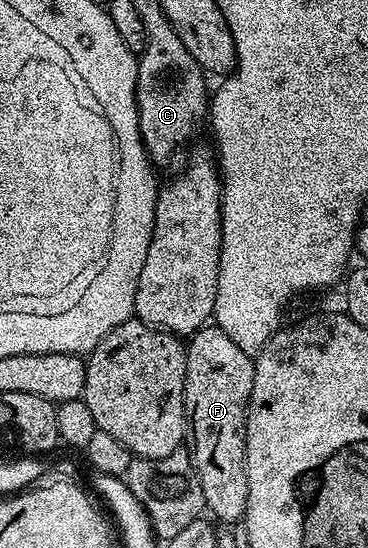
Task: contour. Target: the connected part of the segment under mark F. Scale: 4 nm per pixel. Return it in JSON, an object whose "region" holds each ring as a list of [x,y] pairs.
{"region":[[[210,323],[186,345],[186,403],[192,430],[192,460],[211,518],[241,522],[246,516],[246,408],[252,395],[254,362],[217,324]]]}

